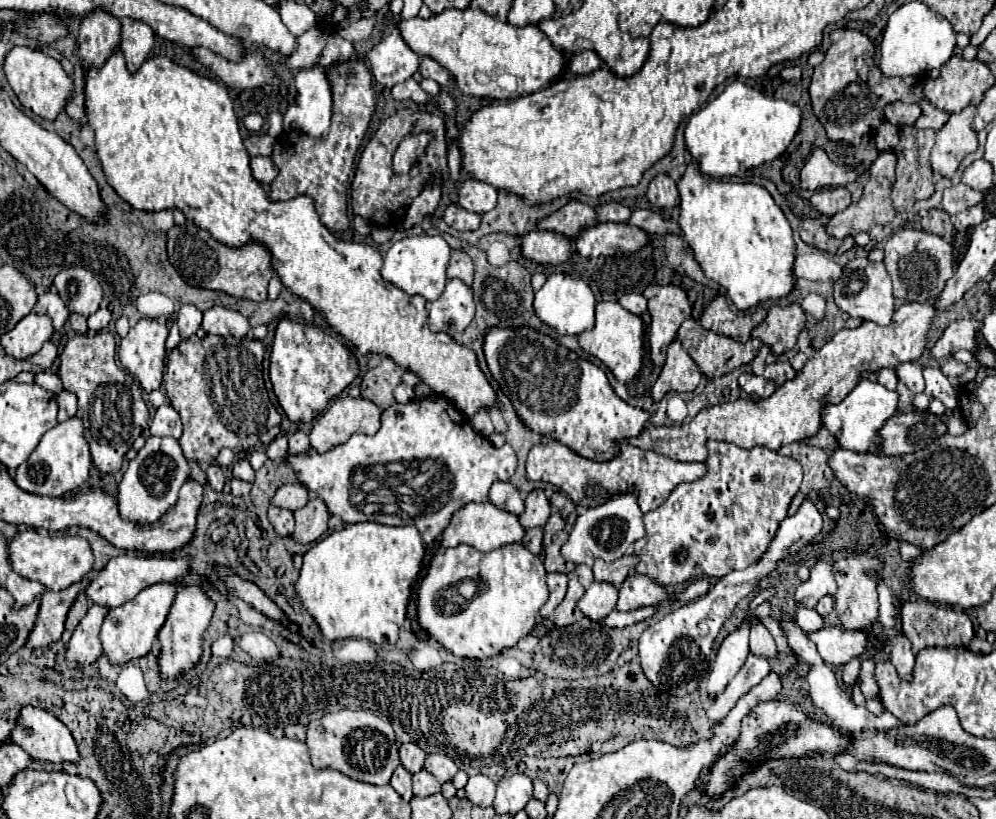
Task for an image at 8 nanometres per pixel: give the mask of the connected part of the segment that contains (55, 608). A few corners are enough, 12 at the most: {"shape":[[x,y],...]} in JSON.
{"shape":[[87,583],[41,595],[25,647],[57,643],[67,611]]}

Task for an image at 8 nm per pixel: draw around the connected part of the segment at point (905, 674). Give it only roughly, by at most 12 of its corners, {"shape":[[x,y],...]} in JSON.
{"shape":[[905,635],[891,641],[891,663],[911,683],[915,655]]}

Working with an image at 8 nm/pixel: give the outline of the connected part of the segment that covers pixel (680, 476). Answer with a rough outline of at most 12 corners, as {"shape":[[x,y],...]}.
{"shape":[[551,439],[531,447],[527,479],[587,507],[635,493],[659,507],[705,463],[673,461],[627,441],[615,459],[585,459]]}

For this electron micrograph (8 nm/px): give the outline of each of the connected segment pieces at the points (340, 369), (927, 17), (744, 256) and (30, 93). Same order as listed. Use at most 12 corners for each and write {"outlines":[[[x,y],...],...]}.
{"outlines":[[[281,319],[269,373],[289,421],[309,423],[359,375],[323,329]],[[925,3],[887,19],[879,67],[927,75],[955,49],[955,31]],[[679,179],[683,239],[739,311],[791,293],[765,187]],[[13,47],[5,75],[21,105],[49,121],[73,81],[37,49]]]}

